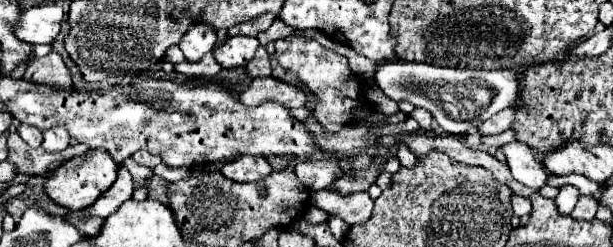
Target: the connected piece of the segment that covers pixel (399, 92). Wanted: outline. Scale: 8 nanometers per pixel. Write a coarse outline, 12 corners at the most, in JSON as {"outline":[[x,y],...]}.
{"outline":[[393,61],[375,83],[447,135],[513,107],[531,65],[471,71]]}

